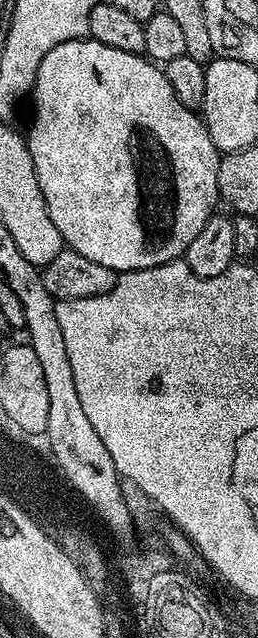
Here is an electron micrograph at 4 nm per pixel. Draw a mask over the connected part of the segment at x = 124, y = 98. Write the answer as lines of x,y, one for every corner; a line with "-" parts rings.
90,38
71,40
61,42
45,54
29,96
35,99
35,117
31,120
31,129
26,129
25,139
33,158
33,170
37,170
37,182
41,186
49,218
53,218
53,226
61,230
64,245
77,254
85,254
85,258
90,258
92,262
109,266
117,274
136,272
180,259
186,253
189,242
201,234
201,226
205,226
205,222
216,215
215,204
220,203
217,170
221,153
213,146
213,138
209,138
209,130
203,125
202,115
196,109
186,108
177,94
173,94
173,86
169,86
166,71
158,63
148,60
146,55
125,54
125,50
113,50
113,46
105,46

